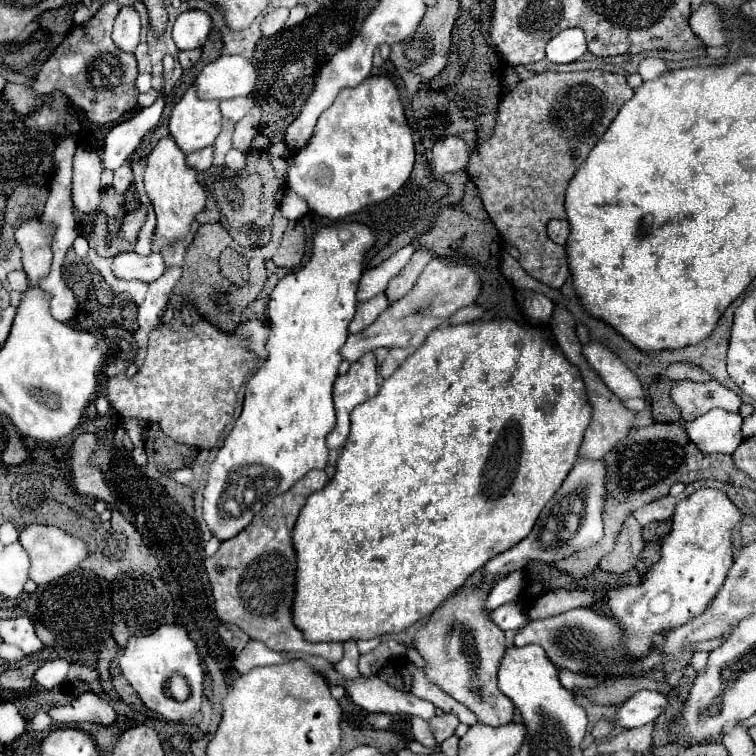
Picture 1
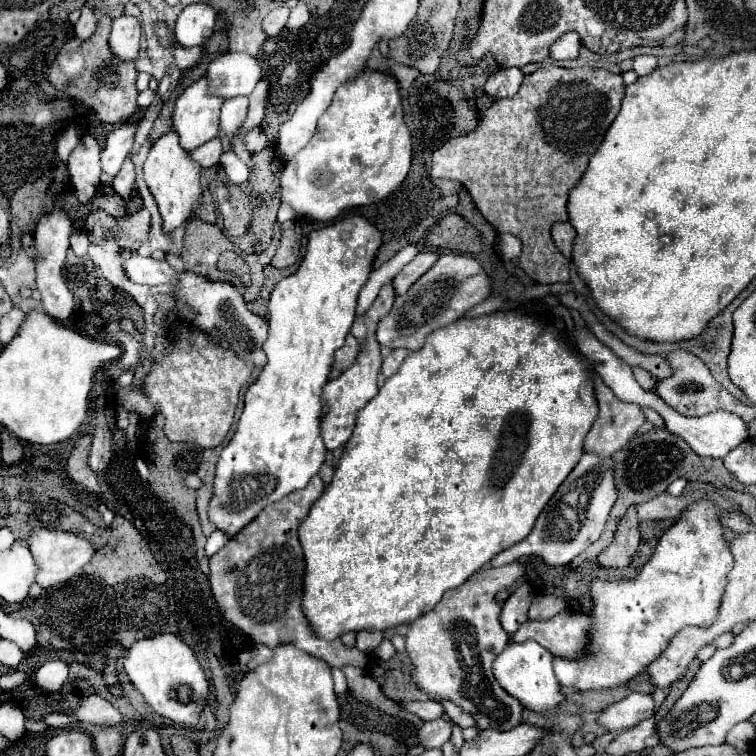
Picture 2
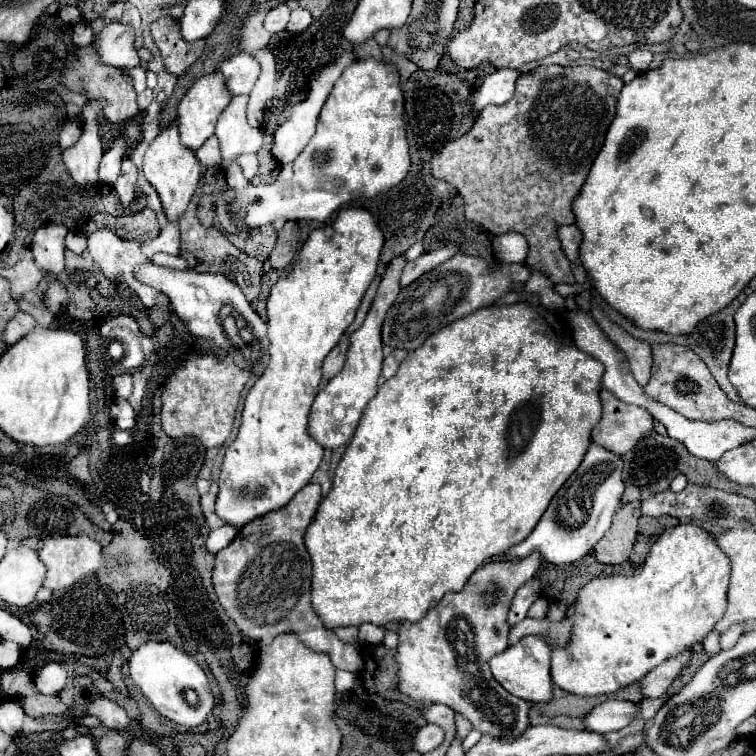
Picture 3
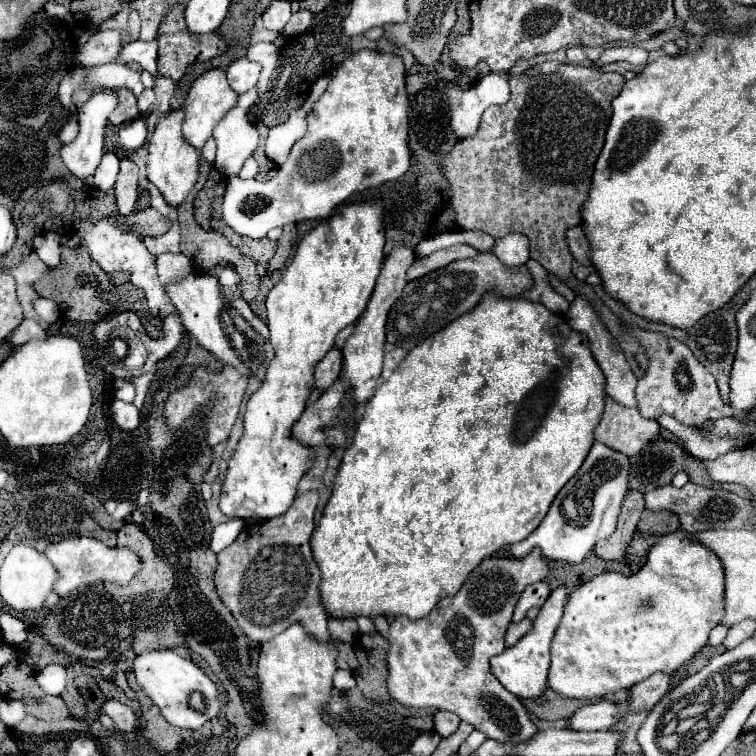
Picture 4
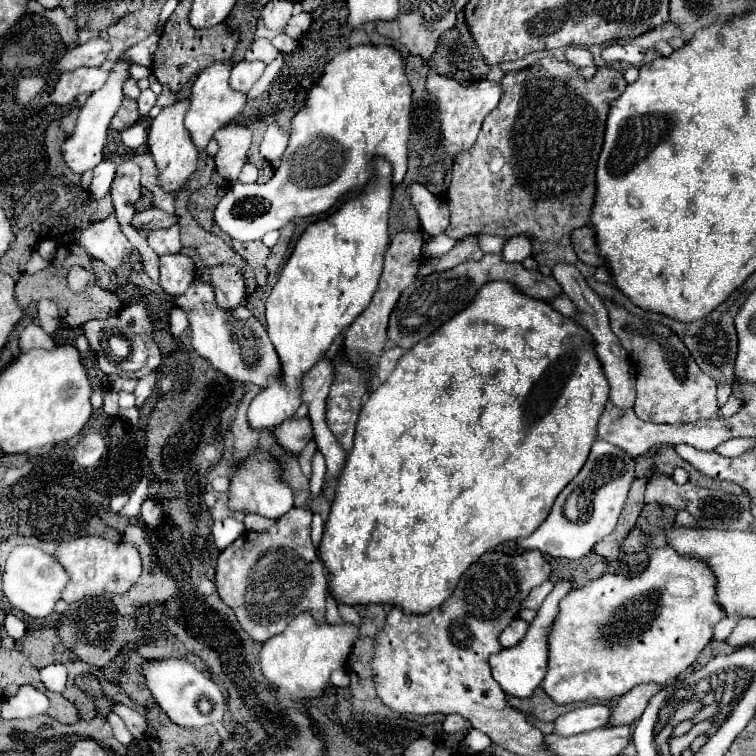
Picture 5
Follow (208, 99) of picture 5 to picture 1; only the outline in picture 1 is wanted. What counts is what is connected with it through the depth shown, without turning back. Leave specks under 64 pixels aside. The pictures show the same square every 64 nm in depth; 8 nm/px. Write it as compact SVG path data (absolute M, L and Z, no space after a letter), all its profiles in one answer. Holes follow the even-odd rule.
M192 84L174 106L168 128L184 154L214 144L222 126L218 104L218 100L202 100Z

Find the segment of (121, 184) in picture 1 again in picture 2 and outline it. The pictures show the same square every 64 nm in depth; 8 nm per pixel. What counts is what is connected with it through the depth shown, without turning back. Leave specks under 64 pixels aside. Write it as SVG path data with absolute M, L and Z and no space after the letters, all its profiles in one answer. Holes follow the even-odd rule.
M126 158L126 160L124 160L124 164L122 164L122 170L120 170L120 172L118 172L118 176L114 178L112 186L114 186L114 190L116 190L122 198L128 198L128 196L130 196L130 192L132 192L132 188L134 188L134 180L136 180L134 164L132 164L132 160L130 160L130 158Z

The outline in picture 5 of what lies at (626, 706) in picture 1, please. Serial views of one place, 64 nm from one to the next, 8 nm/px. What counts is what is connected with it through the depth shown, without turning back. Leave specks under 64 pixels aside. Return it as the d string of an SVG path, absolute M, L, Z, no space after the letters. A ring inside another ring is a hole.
M598 704L576 708L554 720L552 734L566 738L566 736L574 736L580 732L602 728L604 720L608 720L608 712L610 712L608 706L598 706Z

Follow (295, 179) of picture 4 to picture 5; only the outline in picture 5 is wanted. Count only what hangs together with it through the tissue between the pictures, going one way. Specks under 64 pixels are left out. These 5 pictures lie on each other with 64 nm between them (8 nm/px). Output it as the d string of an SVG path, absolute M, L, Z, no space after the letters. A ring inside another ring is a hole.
M360 44L338 52L324 68L318 82L308 90L304 106L292 118L290 144L282 156L278 172L266 184L232 184L214 210L214 220L222 238L252 242L260 240L270 230L280 230L294 218L306 218L328 212L346 192L354 186L362 186L372 176L370 162L374 156L382 156L392 164L392 176L396 184L404 182L408 162L408 134L410 134L410 110L412 88L404 74L404 60L394 46L388 44Z

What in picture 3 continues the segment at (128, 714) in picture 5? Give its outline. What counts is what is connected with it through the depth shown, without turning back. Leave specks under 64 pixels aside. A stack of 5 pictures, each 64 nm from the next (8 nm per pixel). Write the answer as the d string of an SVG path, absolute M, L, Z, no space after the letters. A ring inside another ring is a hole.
M96 698L92 702L92 706L88 708L88 714L98 716L104 722L104 726L108 726L112 730L124 730L130 724L128 712L120 704L116 704L114 700L108 700L108 698Z

